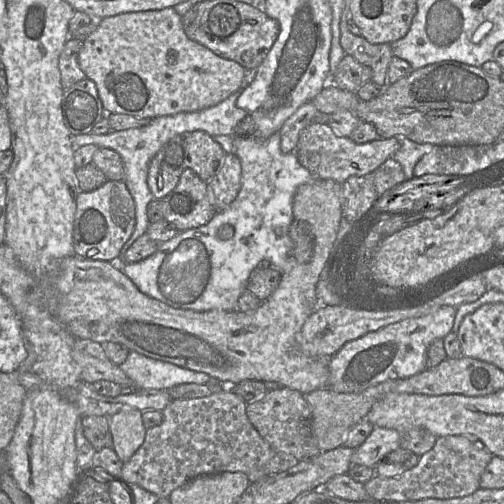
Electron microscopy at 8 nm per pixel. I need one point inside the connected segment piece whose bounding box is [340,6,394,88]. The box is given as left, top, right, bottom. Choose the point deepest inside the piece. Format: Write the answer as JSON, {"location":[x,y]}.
{"location":[376,56]}

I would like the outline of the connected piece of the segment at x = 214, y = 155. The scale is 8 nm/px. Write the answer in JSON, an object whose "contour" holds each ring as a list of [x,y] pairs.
{"contour":[[[204,131],[184,132],[174,136],[162,145],[162,147],[149,162],[147,184],[153,198],[163,199],[167,194],[169,194],[178,184],[181,173],[187,168],[192,169],[201,180],[205,181],[206,183],[209,182],[209,180],[212,179],[212,177],[222,166],[225,156],[226,153],[220,144]]]}

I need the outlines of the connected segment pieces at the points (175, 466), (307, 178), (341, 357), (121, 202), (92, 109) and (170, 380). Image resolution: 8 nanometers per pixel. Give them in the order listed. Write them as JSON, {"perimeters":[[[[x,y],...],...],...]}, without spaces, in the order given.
{"perimeters":[[[[230,388],[201,398],[171,400],[162,411],[162,423],[146,430],[143,444],[123,463],[120,479],[168,498],[173,490],[201,475],[257,472],[274,451],[250,423],[246,406]]],[[[279,132],[267,139],[233,136],[233,153],[242,167],[241,188],[235,200],[227,208],[218,211],[207,224],[181,231],[172,239],[160,243],[149,257],[123,266],[124,275],[142,293],[173,308],[198,312],[213,309],[231,311],[236,309],[240,295],[246,290],[250,273],[262,260],[275,265],[281,274],[289,271],[288,256],[292,241],[288,231],[293,219],[293,197],[300,185],[310,183],[315,178],[300,164],[295,152],[282,153]]],[[[445,305],[425,316],[401,320],[345,343],[328,359],[328,388],[338,393],[358,393],[388,380],[408,378],[420,373],[427,367],[427,351],[432,341],[443,339],[452,330],[456,308]]],[[[107,180],[92,192],[77,192],[73,228],[74,255],[88,260],[117,261],[136,223],[135,204],[123,181]]],[[[88,78],[63,90],[61,106],[64,124],[71,135],[91,134],[94,125],[107,114],[95,83]]],[[[129,351],[120,368],[129,377],[135,389],[168,390],[180,384],[204,384],[212,381],[206,373],[155,360],[135,351]]]]}

